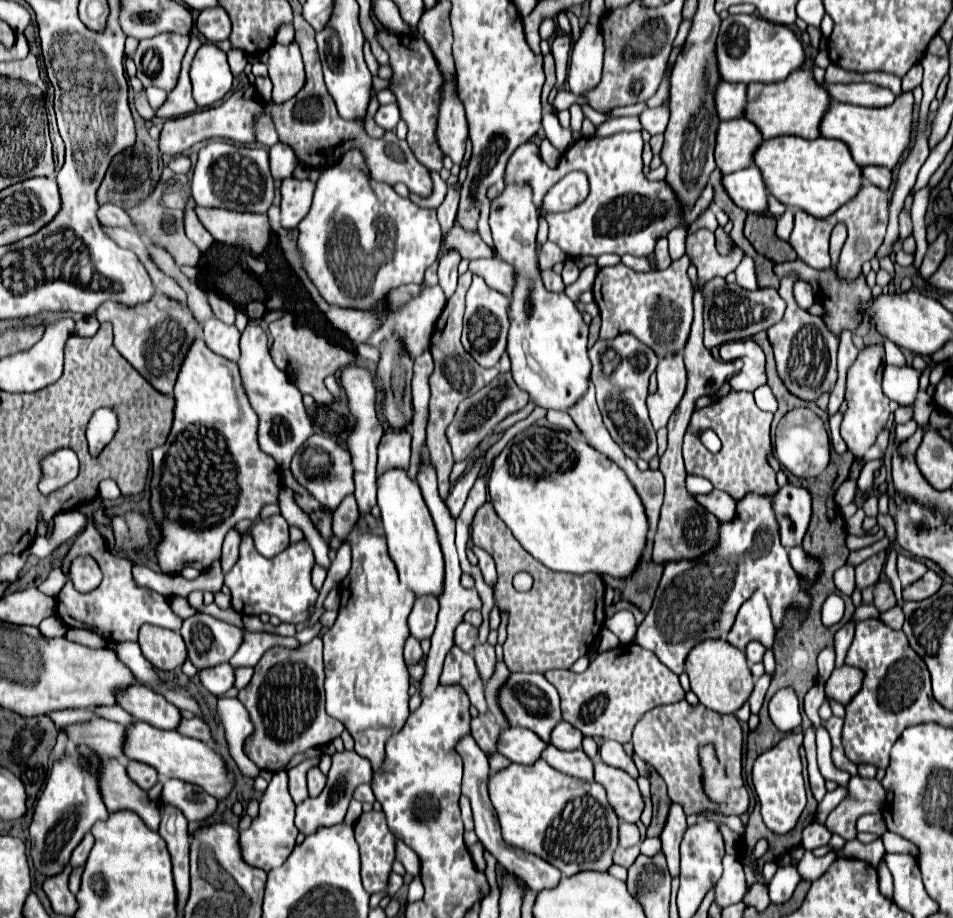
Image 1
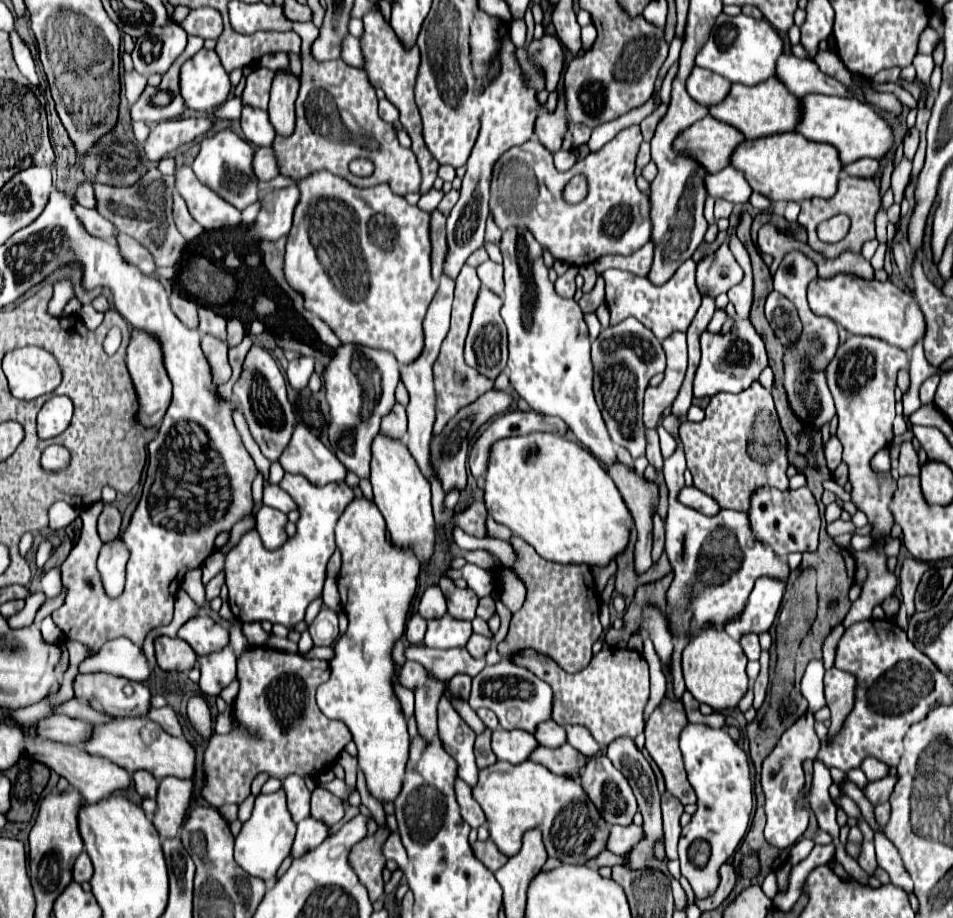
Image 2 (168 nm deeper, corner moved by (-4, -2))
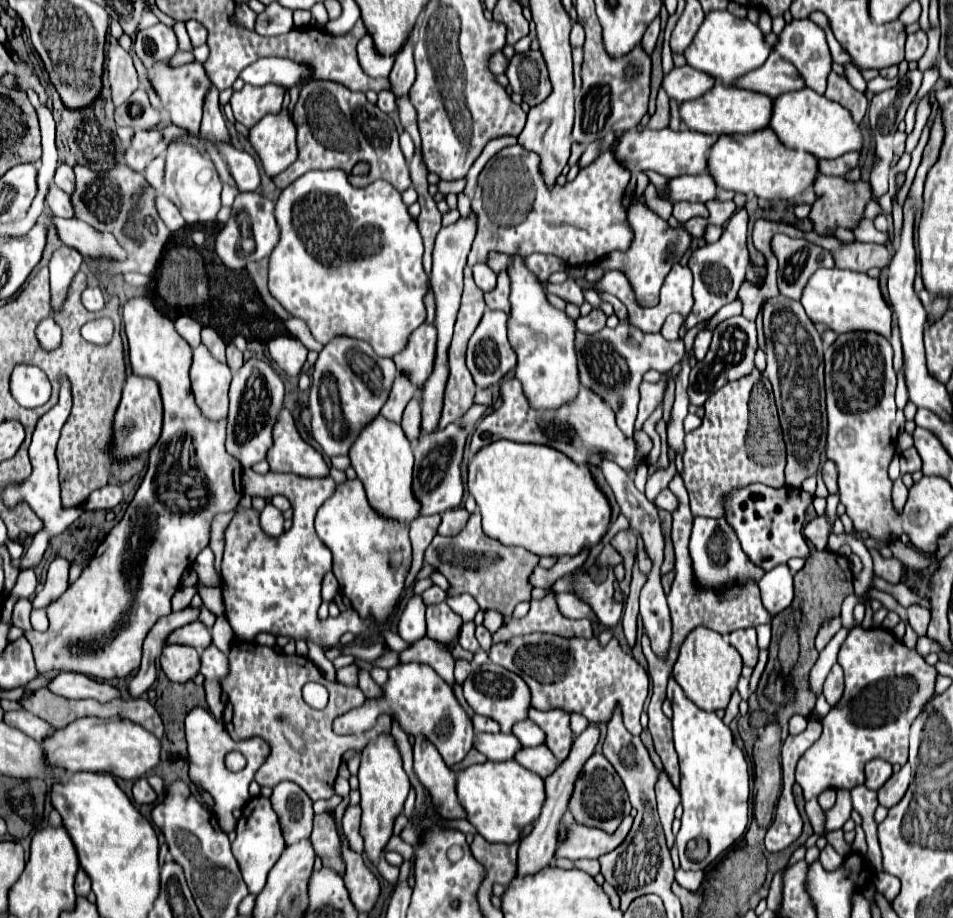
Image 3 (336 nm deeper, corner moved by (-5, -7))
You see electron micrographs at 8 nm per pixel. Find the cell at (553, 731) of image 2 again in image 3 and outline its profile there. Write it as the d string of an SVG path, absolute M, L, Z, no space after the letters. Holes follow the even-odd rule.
M520 721L512 727L512 733L520 739L522 747L538 747L544 745L544 731L540 727L536 727L536 723L528 721Z

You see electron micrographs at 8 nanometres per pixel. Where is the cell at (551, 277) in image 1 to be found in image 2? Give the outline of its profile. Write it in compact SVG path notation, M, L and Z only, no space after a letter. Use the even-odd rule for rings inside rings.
M571 266L563 276L557 278L555 290L557 290L559 296L563 296L563 298L573 298L573 294L575 294L575 276L577 276L577 268Z

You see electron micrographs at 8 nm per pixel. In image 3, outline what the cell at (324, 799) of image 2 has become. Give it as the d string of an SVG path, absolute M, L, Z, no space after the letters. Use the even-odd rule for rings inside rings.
M324 811L320 815L314 815L314 829L312 829L310 839L312 839L312 845L316 849L316 855L322 857L324 867L332 867L338 873L344 873L344 863L342 863L340 853L338 853L340 841L338 841L332 813Z

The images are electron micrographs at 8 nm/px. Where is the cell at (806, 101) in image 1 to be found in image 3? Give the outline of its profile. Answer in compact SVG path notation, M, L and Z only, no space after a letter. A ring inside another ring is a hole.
M716 83L706 95L694 101L686 101L680 105L680 117L686 127L700 133L718 133L718 135L734 135L734 133L752 133L768 127L768 119L772 119L772 99L768 95L760 95L756 91L726 87Z

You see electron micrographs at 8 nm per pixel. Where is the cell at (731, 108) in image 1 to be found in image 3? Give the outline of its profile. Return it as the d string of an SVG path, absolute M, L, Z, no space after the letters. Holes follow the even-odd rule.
M688 65L684 67L676 67L672 69L664 81L662 81L662 87L666 89L666 93L676 99L678 103L684 103L684 101L692 101L692 99L698 99L700 95L708 93L712 87L714 87L714 77L710 77L708 73L702 73L702 71L696 71Z

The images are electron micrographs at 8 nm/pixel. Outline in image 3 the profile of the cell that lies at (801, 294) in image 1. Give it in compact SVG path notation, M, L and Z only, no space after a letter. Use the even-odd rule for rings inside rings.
M836 267L818 269L802 293L802 307L810 319L828 325L836 333L878 331L878 335L884 335L886 339L892 335L892 307L880 291L880 281L868 277L866 273L852 273Z

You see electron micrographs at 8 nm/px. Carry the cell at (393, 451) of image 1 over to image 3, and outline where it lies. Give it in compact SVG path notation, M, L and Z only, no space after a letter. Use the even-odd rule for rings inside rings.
M398 373L396 381L394 381L394 387L392 387L392 393L390 393L386 405L382 407L380 415L384 415L386 419L390 419L392 423L400 423L404 407L410 401L410 397L414 395L414 391L416 391L416 387L404 375Z

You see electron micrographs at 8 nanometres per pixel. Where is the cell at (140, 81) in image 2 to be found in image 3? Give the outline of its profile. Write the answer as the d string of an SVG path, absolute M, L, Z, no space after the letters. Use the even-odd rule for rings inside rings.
M108 45L106 73L108 73L108 79L112 83L112 101L118 107L120 103L126 103L130 99L130 95L140 85L130 53L126 53L118 45Z

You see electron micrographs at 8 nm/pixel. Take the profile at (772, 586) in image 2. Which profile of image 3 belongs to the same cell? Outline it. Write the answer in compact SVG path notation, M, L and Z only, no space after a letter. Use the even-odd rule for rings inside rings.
M778 565L772 571L768 571L758 581L758 587L762 593L762 605L772 617L792 603L794 589L792 589L792 575L788 565Z

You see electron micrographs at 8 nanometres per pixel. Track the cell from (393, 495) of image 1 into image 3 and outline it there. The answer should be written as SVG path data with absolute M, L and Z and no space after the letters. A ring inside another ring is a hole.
M378 415L352 445L350 461L358 473L358 479L364 483L370 505L374 511L378 511L378 515L384 515L386 519L398 519L400 523L412 523L420 517L420 507L412 495L412 443L400 425Z

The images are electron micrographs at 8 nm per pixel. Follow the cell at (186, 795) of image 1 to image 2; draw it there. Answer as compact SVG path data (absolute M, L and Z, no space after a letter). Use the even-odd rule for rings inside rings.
M167 776L159 782L157 792L157 812L153 816L153 824L163 840L175 838L179 834L179 826L183 826L183 818L193 798L193 782Z

